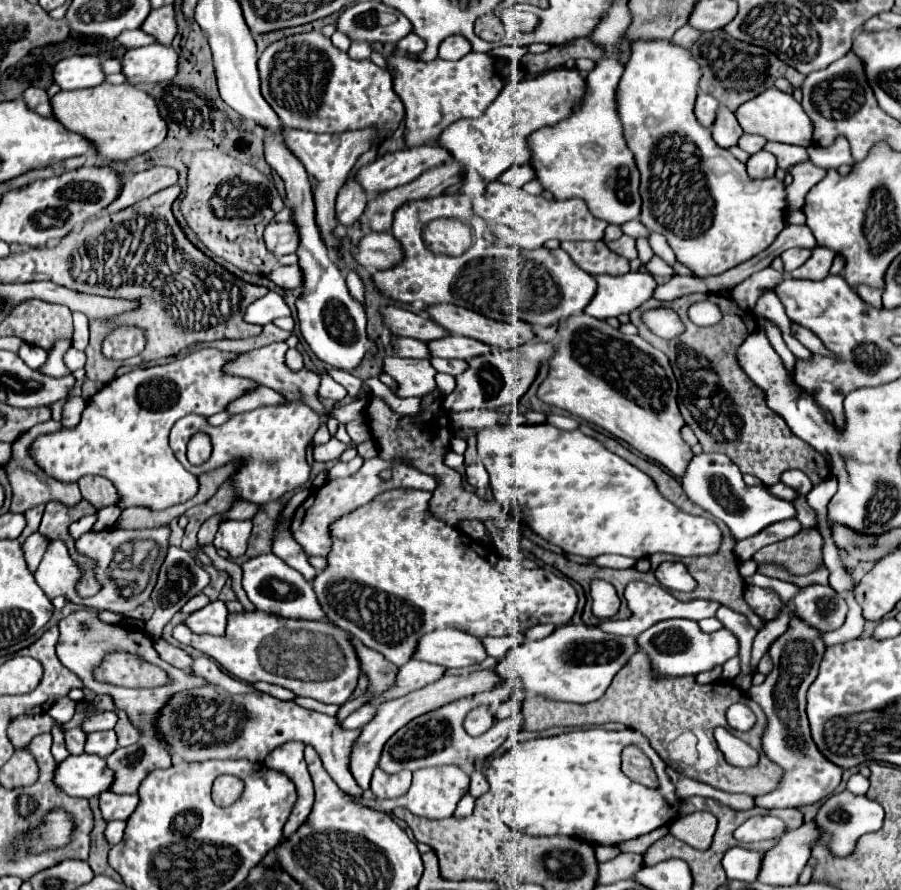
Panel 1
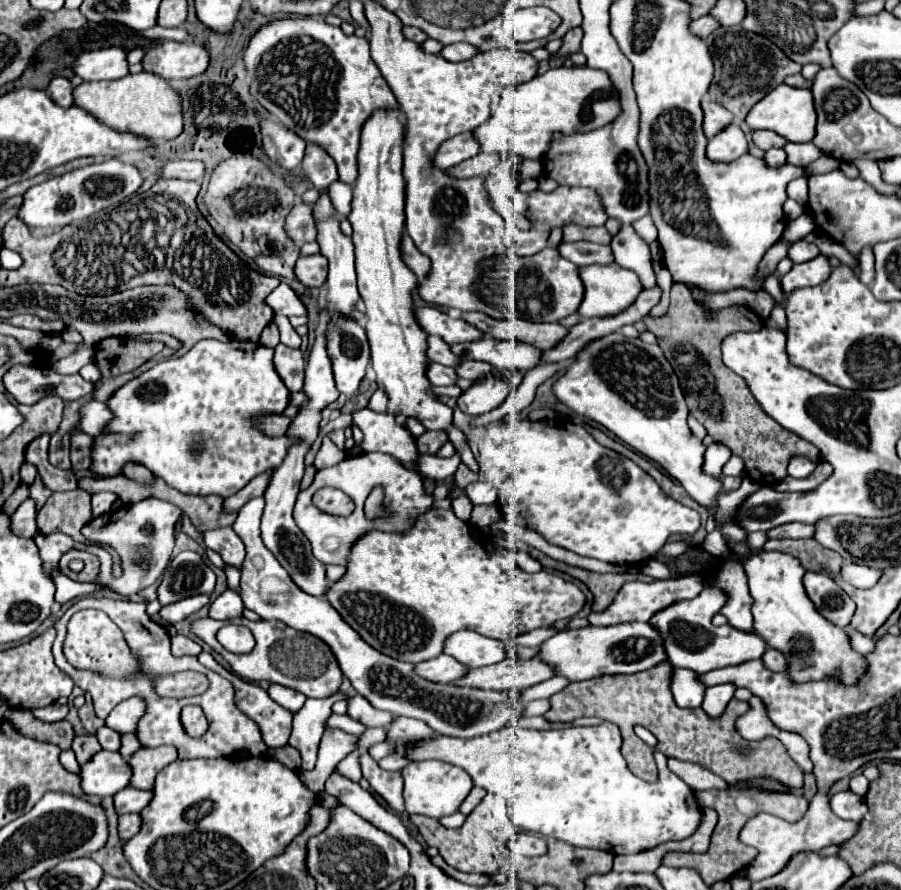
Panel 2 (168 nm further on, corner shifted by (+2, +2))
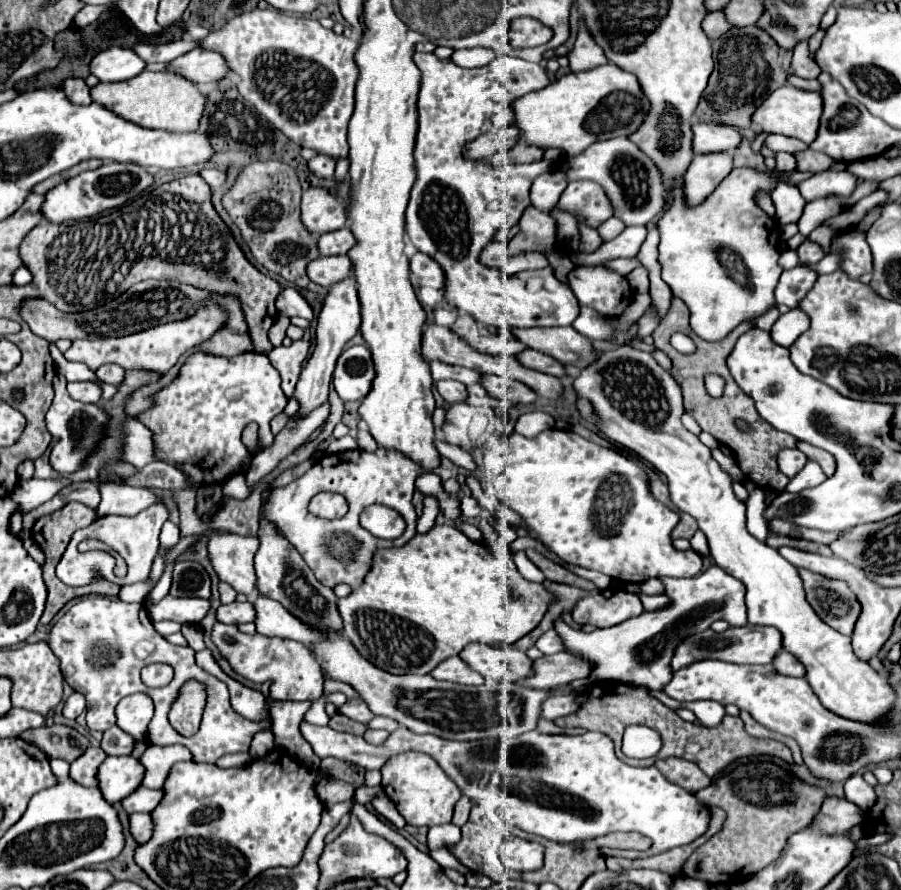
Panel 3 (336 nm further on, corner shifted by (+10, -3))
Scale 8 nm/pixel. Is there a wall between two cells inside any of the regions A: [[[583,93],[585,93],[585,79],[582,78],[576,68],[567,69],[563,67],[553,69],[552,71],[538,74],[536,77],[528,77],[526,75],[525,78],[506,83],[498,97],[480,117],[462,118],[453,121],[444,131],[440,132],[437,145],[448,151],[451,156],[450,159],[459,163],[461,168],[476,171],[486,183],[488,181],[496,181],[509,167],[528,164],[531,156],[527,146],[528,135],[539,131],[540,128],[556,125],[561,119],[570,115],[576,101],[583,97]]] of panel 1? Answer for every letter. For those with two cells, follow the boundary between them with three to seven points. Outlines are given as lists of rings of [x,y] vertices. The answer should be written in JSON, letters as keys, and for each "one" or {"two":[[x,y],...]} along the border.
{"A":"one"}

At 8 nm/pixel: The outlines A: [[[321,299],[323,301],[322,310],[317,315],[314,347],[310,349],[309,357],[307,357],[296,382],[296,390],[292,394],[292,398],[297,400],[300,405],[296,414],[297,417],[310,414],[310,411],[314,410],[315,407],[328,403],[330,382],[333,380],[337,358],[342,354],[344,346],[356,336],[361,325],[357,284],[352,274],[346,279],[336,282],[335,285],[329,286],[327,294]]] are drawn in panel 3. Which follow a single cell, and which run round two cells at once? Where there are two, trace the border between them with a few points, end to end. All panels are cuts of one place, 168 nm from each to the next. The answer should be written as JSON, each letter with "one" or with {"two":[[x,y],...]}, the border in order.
{"A":"one"}

